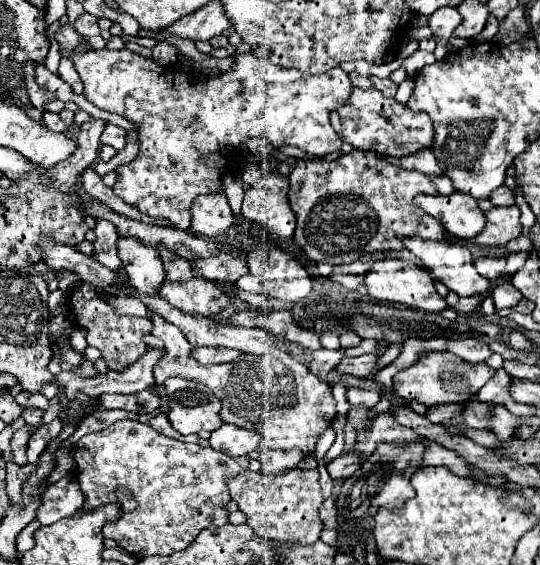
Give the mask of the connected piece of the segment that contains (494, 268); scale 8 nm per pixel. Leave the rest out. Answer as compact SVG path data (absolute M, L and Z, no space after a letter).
M479 257L475 259L475 269L479 271L479 275L487 277L491 283L497 283L501 281L501 271L505 267L505 259L485 259L485 257Z

